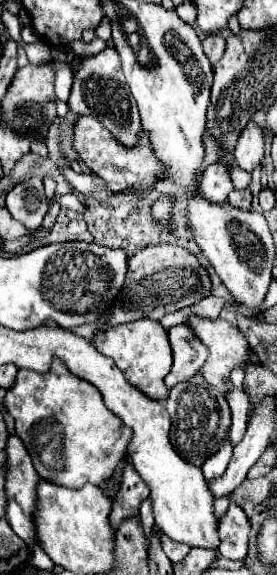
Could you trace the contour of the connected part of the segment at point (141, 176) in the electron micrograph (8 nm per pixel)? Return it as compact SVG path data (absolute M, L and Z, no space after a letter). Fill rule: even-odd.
M79 116L73 122L71 146L77 152L79 162L89 166L91 172L99 174L111 192L129 192L129 190L147 192L149 186L155 182L155 170L159 170L159 162L155 162L155 156L151 154L147 136L143 132L139 144L133 150L127 150L119 146L119 142L115 142L111 132L101 122L97 122L91 116Z

